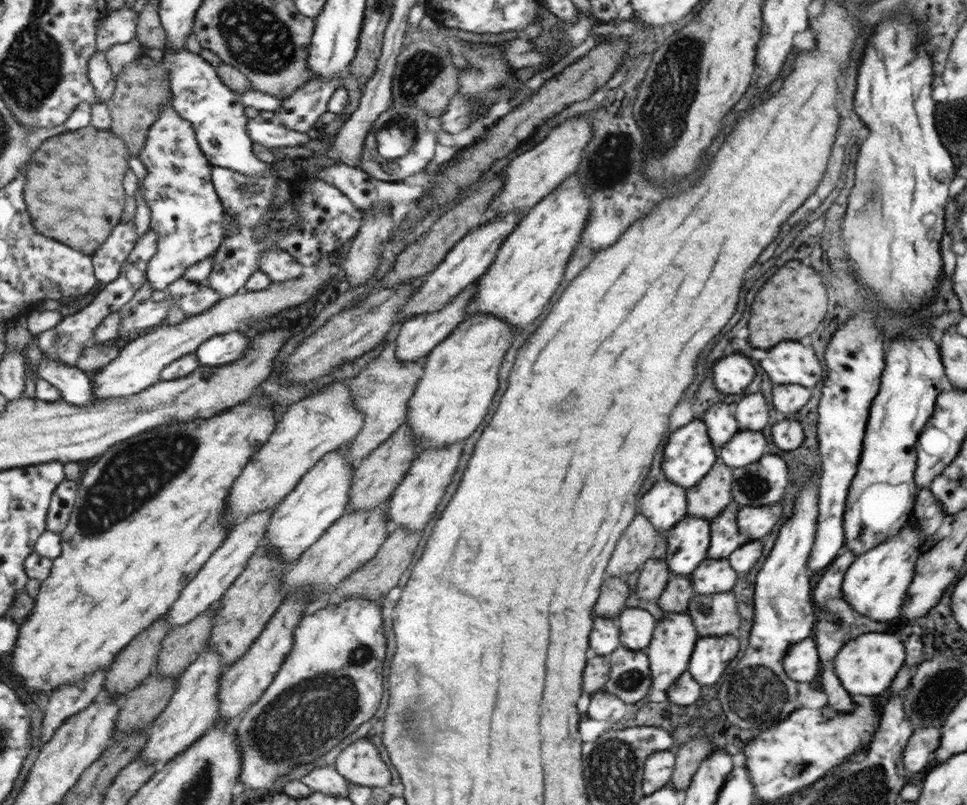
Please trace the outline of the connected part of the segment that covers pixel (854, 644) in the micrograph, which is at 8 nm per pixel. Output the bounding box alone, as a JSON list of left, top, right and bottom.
[833,632,905,697]

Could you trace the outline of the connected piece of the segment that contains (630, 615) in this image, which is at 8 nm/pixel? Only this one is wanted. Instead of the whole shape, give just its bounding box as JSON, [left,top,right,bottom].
[618,607,655,651]

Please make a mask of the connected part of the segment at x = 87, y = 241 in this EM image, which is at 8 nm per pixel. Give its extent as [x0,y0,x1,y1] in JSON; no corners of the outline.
[24,59,173,256]

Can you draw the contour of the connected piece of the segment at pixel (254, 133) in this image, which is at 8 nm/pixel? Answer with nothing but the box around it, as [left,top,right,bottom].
[249,120,314,148]

